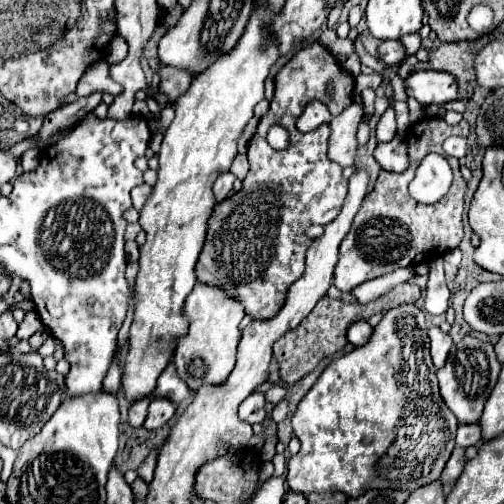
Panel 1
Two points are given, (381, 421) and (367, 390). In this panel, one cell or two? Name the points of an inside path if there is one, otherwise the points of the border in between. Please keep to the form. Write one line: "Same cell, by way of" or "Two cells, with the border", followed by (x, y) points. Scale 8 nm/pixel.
Same cell, by way of (372, 405)

